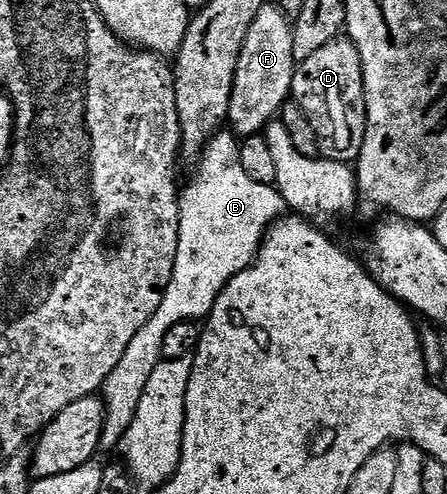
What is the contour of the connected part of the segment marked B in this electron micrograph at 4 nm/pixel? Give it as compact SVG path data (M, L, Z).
M218 131L207 142L196 166L197 174L189 186L180 190L181 210L179 211L179 248L175 257L175 269L172 271L171 283L165 292L163 303L155 311L155 315L143 325L141 331L131 339L130 346L123 353L115 370L105 380L101 395L105 402L105 425L100 439L100 450L111 451L120 448L126 432L130 429L131 421L138 410L143 397L144 388L151 379L151 374L158 367L162 355L163 340L171 327L185 321L201 321L208 318L223 287L236 275L242 273L253 264L261 244L269 231L269 226L286 212L285 200L272 185L255 183L247 171L241 166L241 141L232 132Z

